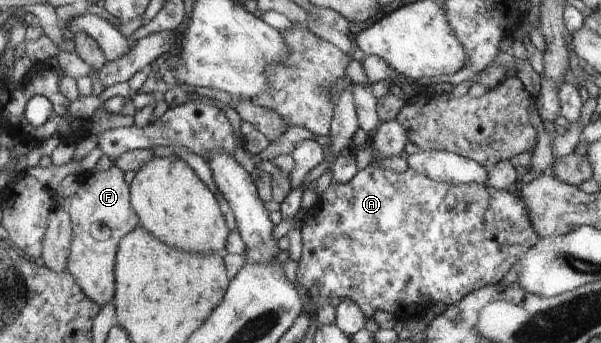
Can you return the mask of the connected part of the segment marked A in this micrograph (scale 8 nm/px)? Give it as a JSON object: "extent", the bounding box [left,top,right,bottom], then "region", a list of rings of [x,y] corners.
{"extent":[296,164,540,320],"region":[[[371,164],[358,171],[346,185],[330,184],[324,195],[311,208],[305,210],[302,225],[302,255],[296,270],[296,279],[301,283],[315,301],[339,302],[350,300],[358,304],[362,313],[372,320],[376,311],[388,312],[398,320],[418,319],[427,313],[433,304],[442,302],[444,305],[454,305],[465,299],[470,293],[490,284],[499,284],[508,270],[528,251],[536,245],[540,237],[530,221],[529,209],[525,201],[520,198],[516,189],[500,190],[482,184],[456,184],[436,182],[417,170],[408,168],[402,173],[394,172],[382,167],[373,167]]]}

